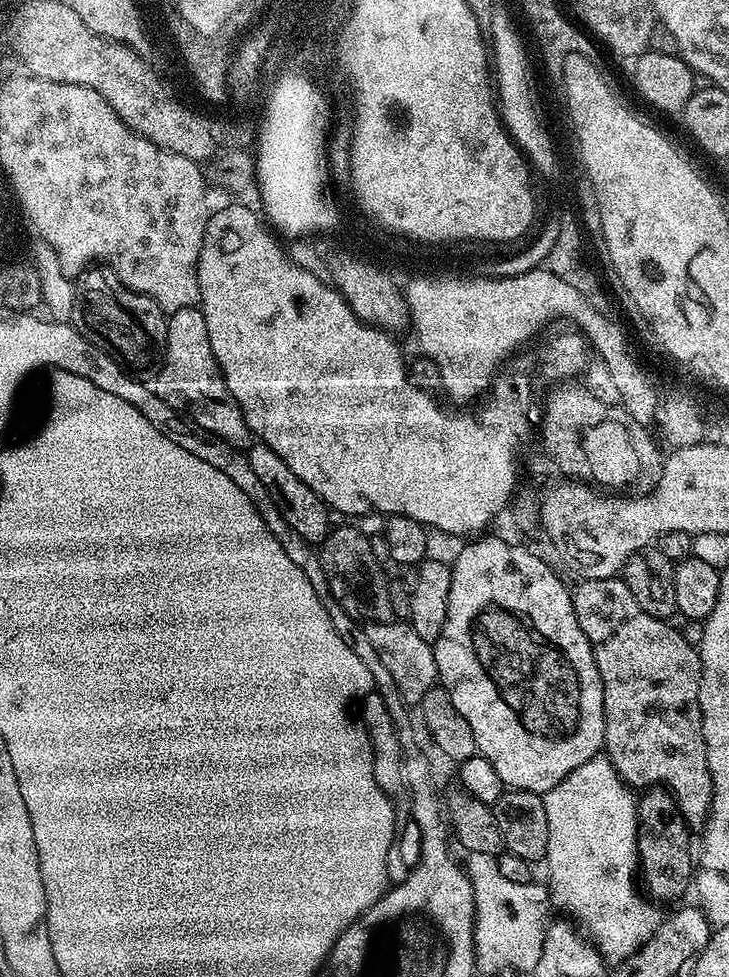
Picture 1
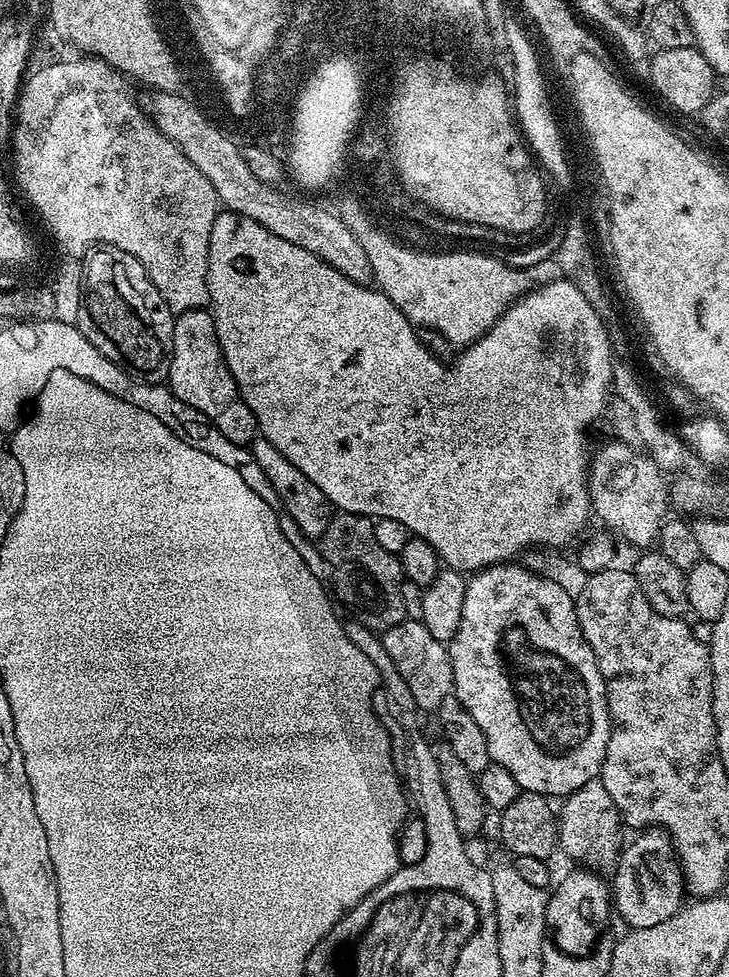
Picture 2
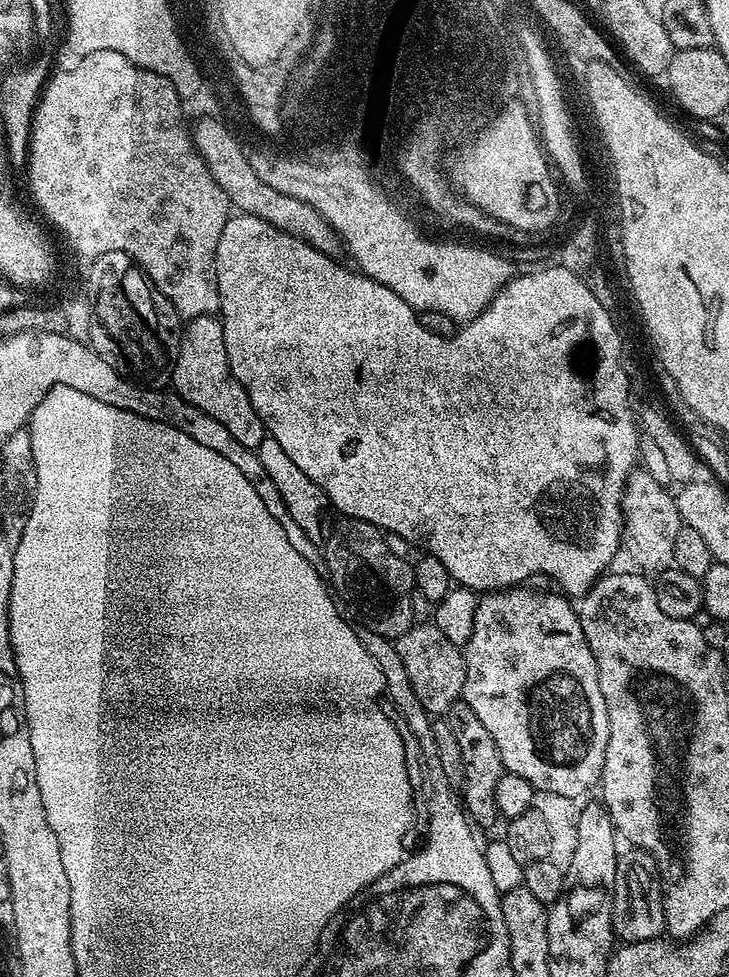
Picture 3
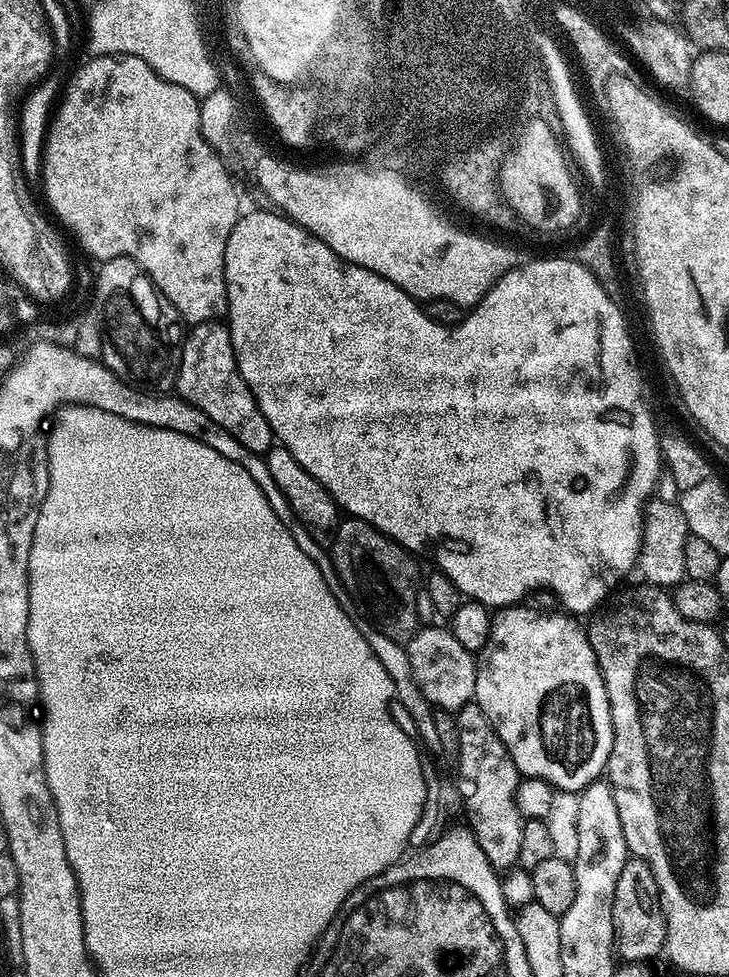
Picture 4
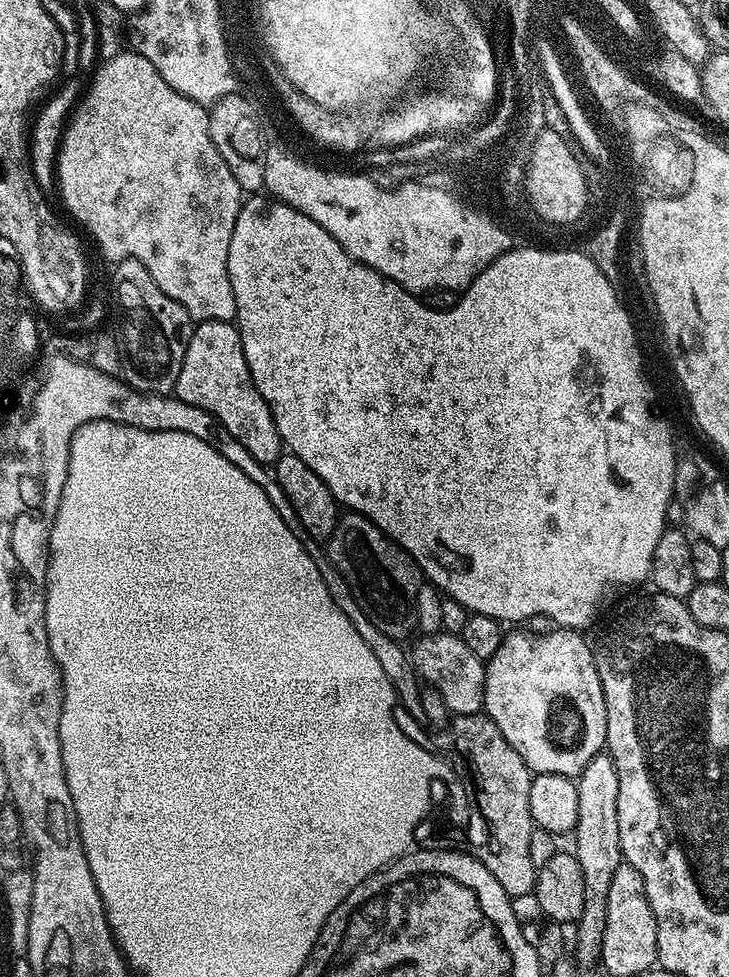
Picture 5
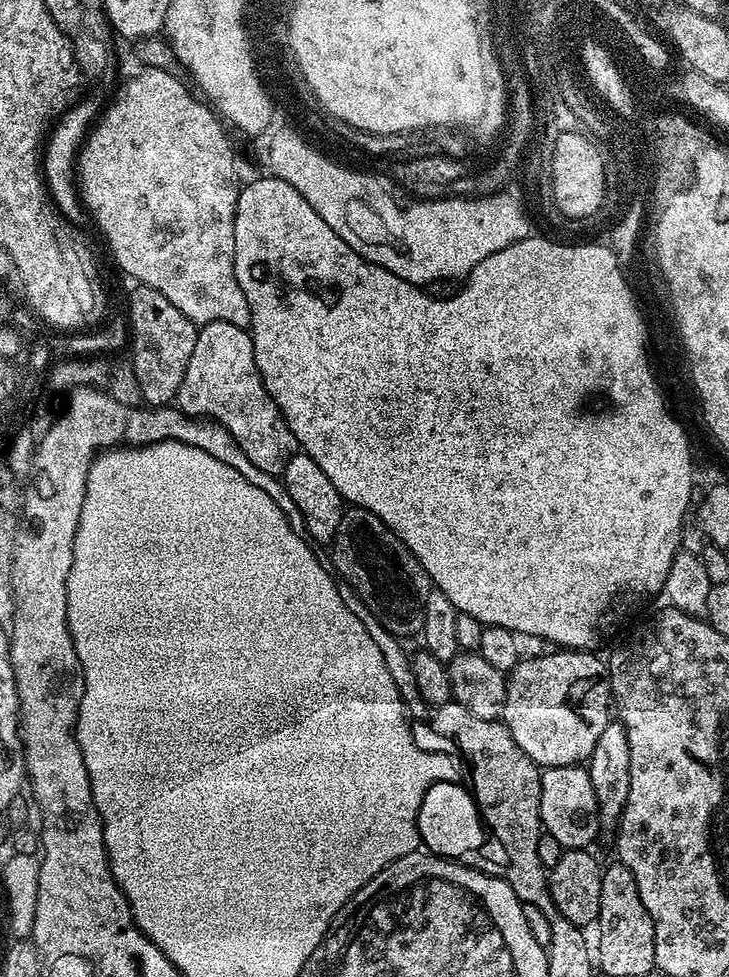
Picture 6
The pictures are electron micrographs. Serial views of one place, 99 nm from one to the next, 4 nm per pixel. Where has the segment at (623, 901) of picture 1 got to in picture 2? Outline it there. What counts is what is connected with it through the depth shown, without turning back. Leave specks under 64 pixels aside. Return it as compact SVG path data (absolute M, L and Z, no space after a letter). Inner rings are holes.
M599 779L590 781L586 786L582 786L577 792L572 792L563 801L564 809L558 812L558 844L572 860L577 860L577 865L588 870L601 870L600 868L611 869L618 859L618 849L620 844L620 828L622 821L620 811L614 806L610 794L606 794L606 786L601 784Z

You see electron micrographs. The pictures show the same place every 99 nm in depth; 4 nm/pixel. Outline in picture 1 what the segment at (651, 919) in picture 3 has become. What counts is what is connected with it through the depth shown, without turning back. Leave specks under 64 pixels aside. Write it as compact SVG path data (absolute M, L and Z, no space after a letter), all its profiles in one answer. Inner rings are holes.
M663 786L647 789L639 797L638 815L638 872L643 887L646 892L648 887L647 895L653 901L676 900L687 888L689 891L694 880L694 848L692 852L692 840L688 837L690 825L680 815L672 793Z

